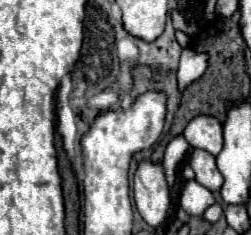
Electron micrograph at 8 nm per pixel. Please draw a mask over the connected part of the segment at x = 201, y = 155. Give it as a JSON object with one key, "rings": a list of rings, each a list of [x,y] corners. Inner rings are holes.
{"rings":[[[192,150],[188,164],[192,166],[194,174],[196,174],[196,182],[200,182],[202,186],[206,186],[208,190],[216,192],[220,190],[222,184],[222,174],[216,168],[216,158],[206,152],[206,150]]]}

